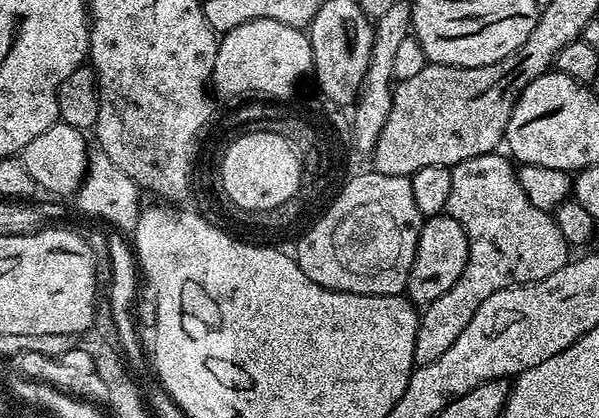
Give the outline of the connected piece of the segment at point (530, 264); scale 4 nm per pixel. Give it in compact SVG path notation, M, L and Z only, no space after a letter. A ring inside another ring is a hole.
M500 154L470 157L470 161L462 161L452 168L447 214L456 218L462 225L462 229L466 229L468 260L466 269L462 269L462 277L454 281L453 287L446 289L446 293L442 293L438 301L423 308L418 325L418 337L414 341L416 367L430 365L430 361L438 361L438 357L442 357L442 353L446 353L446 349L450 349L450 345L458 341L458 333L462 333L462 329L470 325L470 317L478 313L478 305L482 305L486 297L507 287L542 281L550 277L550 273L558 273L558 269L562 269L570 262L568 242L566 237L562 237L555 218L530 202L530 197L526 197L526 192L522 189L520 176L513 160L507 154L504 154L505 156Z

